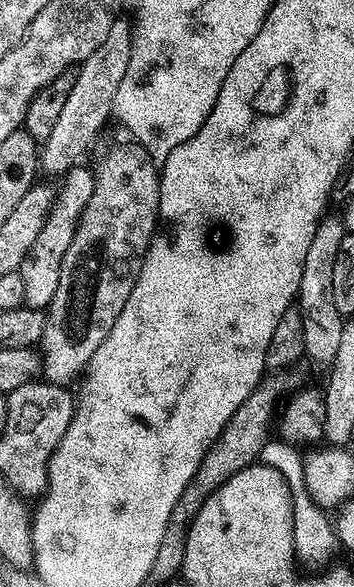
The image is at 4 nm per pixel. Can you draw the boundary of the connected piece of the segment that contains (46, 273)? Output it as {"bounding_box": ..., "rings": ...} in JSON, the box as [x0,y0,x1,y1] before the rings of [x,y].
{"bounding_box":[20,164,95,310],"rings":[[[78,164],[64,175],[63,180],[65,184],[60,185],[56,193],[50,216],[20,268],[26,292],[25,305],[32,306],[34,310],[48,308],[55,296],[55,288],[59,288],[59,272],[63,264],[63,256],[67,256],[67,248],[71,248],[71,240],[78,226],[81,225],[81,217],[85,214],[85,209],[93,195],[95,174],[92,169],[88,170],[85,164]]]}

